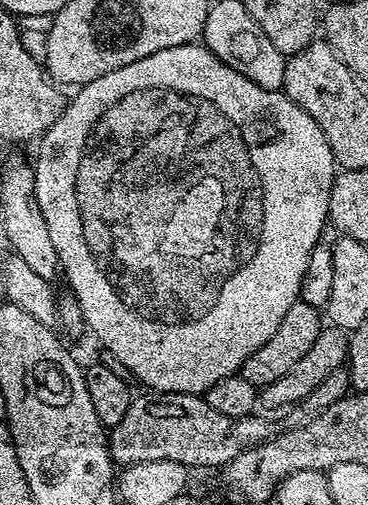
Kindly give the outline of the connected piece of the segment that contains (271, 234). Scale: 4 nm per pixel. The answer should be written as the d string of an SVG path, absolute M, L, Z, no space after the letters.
M196 42L158 50L138 62L130 62L126 66L122 66L110 74L102 74L102 78L83 85L77 92L80 93L73 100L71 97L67 101L65 110L58 118L58 122L54 122L54 126L50 126L39 141L39 144L41 143L40 153L36 156L36 162L34 161L35 196L37 204L42 210L42 218L45 219L46 227L50 230L50 240L54 242L54 250L57 251L59 271L62 273L63 279L68 279L69 285L67 284L67 287L72 295L78 298L78 302L82 306L85 325L104 343L103 347L114 354L117 365L121 369L129 368L142 383L149 384L149 389L158 392L203 394L222 378L239 373L245 358L254 354L254 350L258 350L258 346L262 346L262 342L266 342L266 338L270 338L270 334L274 334L274 330L278 330L278 322L282 322L282 318L286 318L286 310L290 310L290 306L297 303L302 274L306 274L306 262L310 260L310 250L314 250L314 246L321 243L320 231L323 230L324 224L326 228L329 223L328 199L330 198L332 182L338 175L338 165L332 156L330 146L326 142L326 134L322 134L322 130L318 130L318 122L314 122L314 118L310 118L310 114L306 114L306 110L299 108L291 98L284 95L283 91L262 90L254 82L250 82L250 78L230 70L210 49Z

